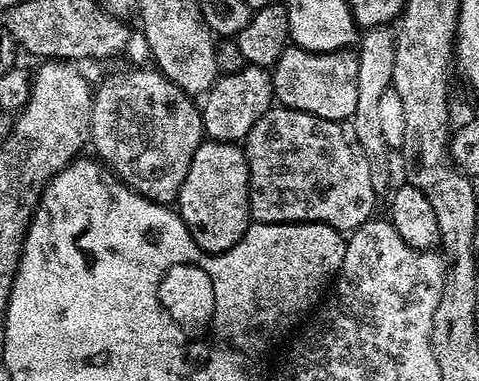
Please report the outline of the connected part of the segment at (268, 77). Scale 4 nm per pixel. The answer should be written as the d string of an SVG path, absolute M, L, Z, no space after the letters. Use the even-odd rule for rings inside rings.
M247 64L233 74L221 74L199 106L204 137L215 142L240 143L274 102L273 76L266 67Z

